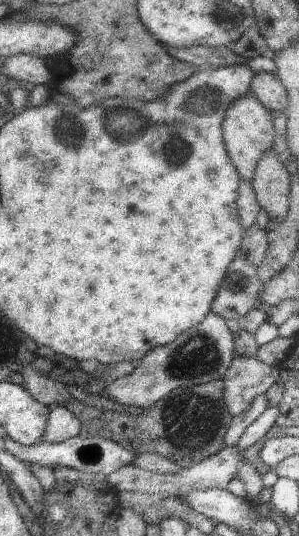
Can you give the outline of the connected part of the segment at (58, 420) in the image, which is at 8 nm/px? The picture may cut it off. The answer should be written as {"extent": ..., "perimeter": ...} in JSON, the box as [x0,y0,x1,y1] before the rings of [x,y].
{"extent":[38,406,81,444],"perimeter":[[[58,406],[49,413],[46,429],[38,441],[58,444],[79,436],[81,431],[81,421],[74,413],[65,406]]]}

